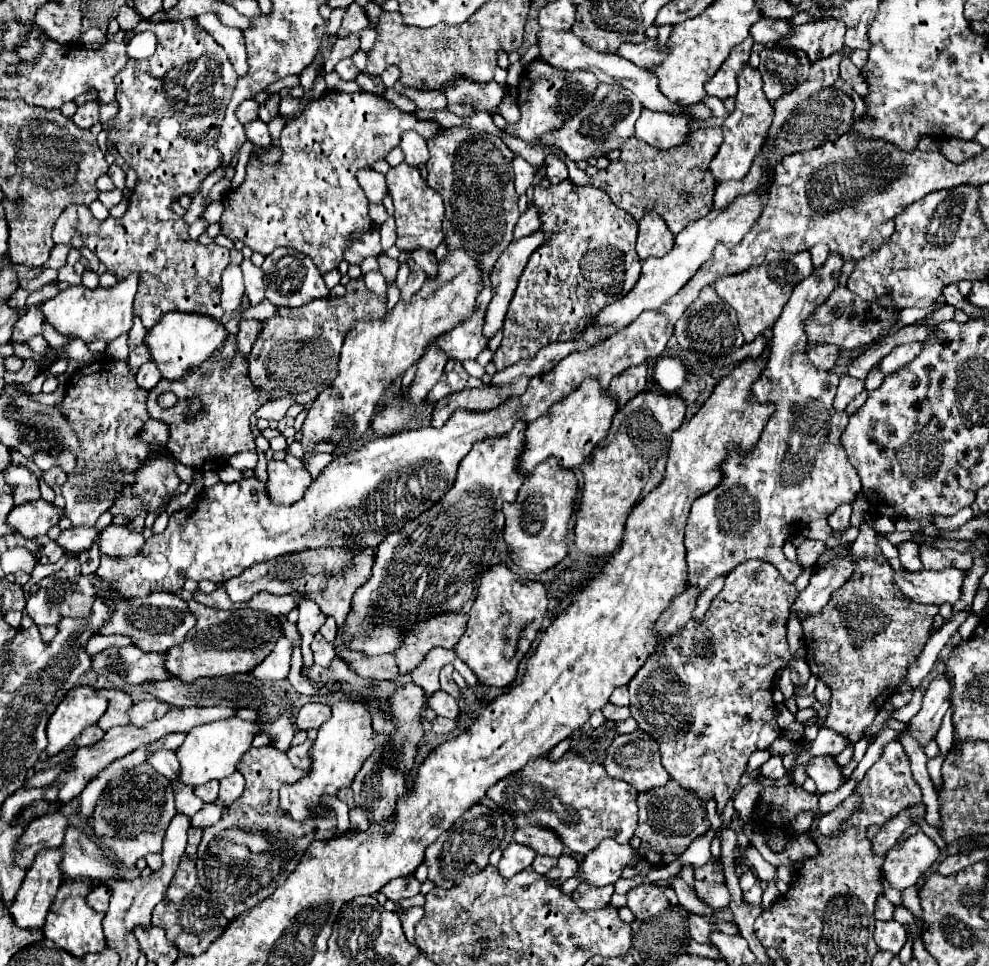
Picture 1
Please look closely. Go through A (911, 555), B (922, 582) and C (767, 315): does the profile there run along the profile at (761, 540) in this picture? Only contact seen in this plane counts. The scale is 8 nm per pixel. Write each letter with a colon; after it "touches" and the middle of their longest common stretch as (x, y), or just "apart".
A: apart
B: apart
C: touches (781, 313)

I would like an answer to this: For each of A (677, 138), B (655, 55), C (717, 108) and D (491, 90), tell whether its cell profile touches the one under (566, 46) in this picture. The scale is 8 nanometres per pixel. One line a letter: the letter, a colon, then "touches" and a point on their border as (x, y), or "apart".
A: touches (669, 113)
B: touches (631, 61)
C: touches (707, 107)
D: apart

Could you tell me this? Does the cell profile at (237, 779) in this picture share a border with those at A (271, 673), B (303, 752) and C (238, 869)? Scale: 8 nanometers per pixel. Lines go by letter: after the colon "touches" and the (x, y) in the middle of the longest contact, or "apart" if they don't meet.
A: apart
B: apart
C: touches (243, 788)

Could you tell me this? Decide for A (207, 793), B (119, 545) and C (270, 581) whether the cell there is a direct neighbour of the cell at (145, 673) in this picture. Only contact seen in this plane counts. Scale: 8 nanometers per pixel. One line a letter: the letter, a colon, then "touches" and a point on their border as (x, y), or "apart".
A: apart
B: apart
C: apart

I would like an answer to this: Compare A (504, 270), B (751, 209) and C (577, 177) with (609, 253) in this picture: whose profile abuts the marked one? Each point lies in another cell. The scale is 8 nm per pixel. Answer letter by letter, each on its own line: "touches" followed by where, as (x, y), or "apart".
A: touches (523, 271)
B: touches (618, 299)
C: touches (578, 185)

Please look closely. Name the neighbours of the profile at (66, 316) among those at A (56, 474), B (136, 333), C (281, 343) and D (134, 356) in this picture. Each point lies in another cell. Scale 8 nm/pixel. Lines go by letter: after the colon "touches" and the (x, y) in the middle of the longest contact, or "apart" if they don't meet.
A: apart
B: touches (132, 323)
C: apart
D: apart

